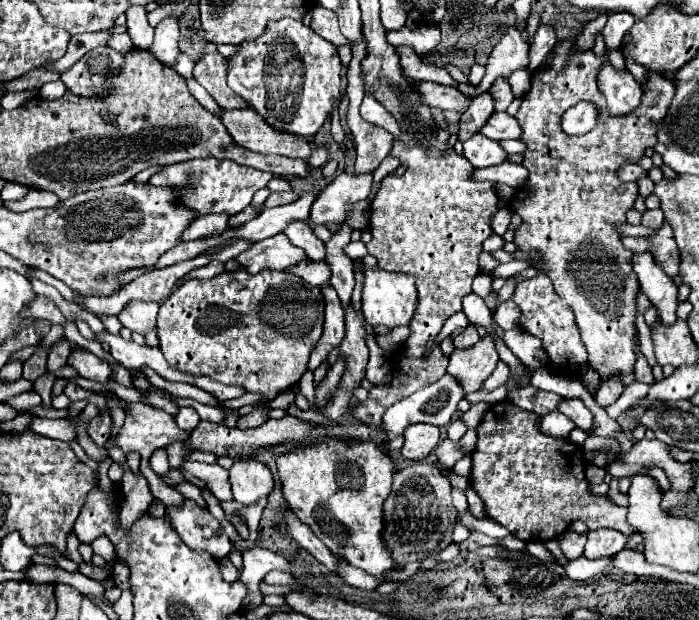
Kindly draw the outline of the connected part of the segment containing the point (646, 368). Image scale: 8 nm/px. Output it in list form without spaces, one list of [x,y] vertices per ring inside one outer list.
[[[637,342],[637,348],[635,348],[635,356],[637,356],[637,360],[635,360],[635,366],[633,366],[633,374],[635,374],[635,380],[637,380],[637,382],[645,382],[645,384],[651,384],[651,382],[653,382],[651,366],[649,366],[647,358],[643,356],[643,352],[641,352],[641,346],[639,346],[639,342]]]

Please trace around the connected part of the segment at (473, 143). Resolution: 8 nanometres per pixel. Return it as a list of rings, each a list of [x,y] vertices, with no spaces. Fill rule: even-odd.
[[[475,134],[463,142],[463,154],[475,168],[489,168],[497,166],[507,160],[507,152],[501,148],[499,142],[487,140],[487,136]]]

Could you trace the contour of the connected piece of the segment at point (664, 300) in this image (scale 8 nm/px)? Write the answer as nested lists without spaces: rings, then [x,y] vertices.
[[[633,254],[633,268],[639,276],[641,290],[647,294],[647,298],[653,302],[653,306],[659,310],[661,324],[673,326],[677,316],[677,286],[675,282],[655,264],[653,254]]]

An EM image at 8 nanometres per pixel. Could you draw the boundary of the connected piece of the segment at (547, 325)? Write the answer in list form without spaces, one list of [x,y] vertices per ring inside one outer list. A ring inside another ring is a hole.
[[[539,270],[539,276],[535,276],[533,280],[519,282],[511,300],[521,308],[521,328],[543,340],[543,348],[549,354],[551,368],[561,374],[579,372],[581,364],[587,362],[587,352],[585,352],[585,346],[581,344],[581,336],[579,336],[579,328],[575,326],[573,310],[555,292],[551,278]]]

